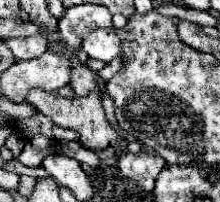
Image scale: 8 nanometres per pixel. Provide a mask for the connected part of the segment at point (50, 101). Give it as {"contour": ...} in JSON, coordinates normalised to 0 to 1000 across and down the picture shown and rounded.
{"contour":[[[141,436],[123,455],[114,495],[132,515],[150,515],[186,564],[205,564],[241,614],[332,644],[359,673],[359,713],[423,743],[423,752],[523,733],[559,703],[550,663],[514,634],[514,614],[495,604],[486,564],[468,545],[468,505],[459,505],[450,455],[405,455],[395,475],[350,475],[350,465],[341,475],[250,475],[250,455],[214,455],[195,436]]]}

